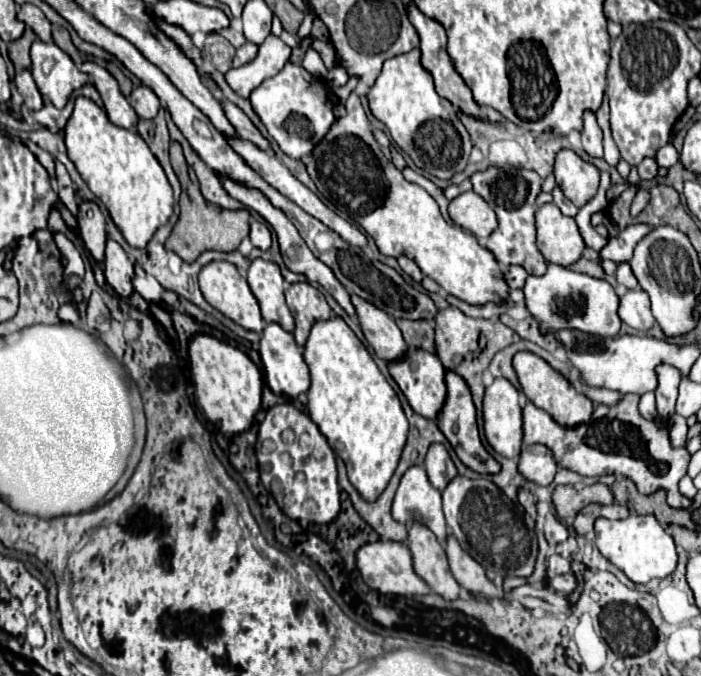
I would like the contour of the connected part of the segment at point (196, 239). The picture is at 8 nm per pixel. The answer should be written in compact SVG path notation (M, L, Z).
M178 142L170 144L170 162L172 168L180 168L180 182L182 182L182 196L180 196L180 218L172 228L172 234L168 236L166 250L176 252L184 262L194 262L202 252L206 250L222 250L222 252L232 252L240 246L242 238L248 236L248 210L224 210L216 204L210 204L204 200L200 194L198 182L190 176L188 164L182 154L182 146Z

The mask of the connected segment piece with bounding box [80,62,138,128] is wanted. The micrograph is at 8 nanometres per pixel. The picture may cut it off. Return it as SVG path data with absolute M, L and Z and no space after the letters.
M84 62L80 66L80 70L86 72L92 78L96 90L102 96L104 110L106 110L106 114L108 114L108 118L110 118L112 124L122 126L122 128L132 128L132 126L138 124L138 114L128 104L128 100L120 92L118 82L114 80L114 76L106 68L98 66L96 62Z

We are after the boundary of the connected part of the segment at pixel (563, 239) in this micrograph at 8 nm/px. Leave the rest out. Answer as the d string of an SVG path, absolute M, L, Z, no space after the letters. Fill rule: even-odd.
M544 204L536 212L538 250L546 262L570 266L580 260L586 244L574 218L560 212L556 204Z

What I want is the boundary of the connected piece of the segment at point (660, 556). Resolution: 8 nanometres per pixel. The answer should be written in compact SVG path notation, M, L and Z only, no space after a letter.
M628 516L624 520L598 518L594 524L596 546L616 568L620 568L634 584L646 584L652 578L666 578L676 570L678 554L670 534L658 524L654 516Z

